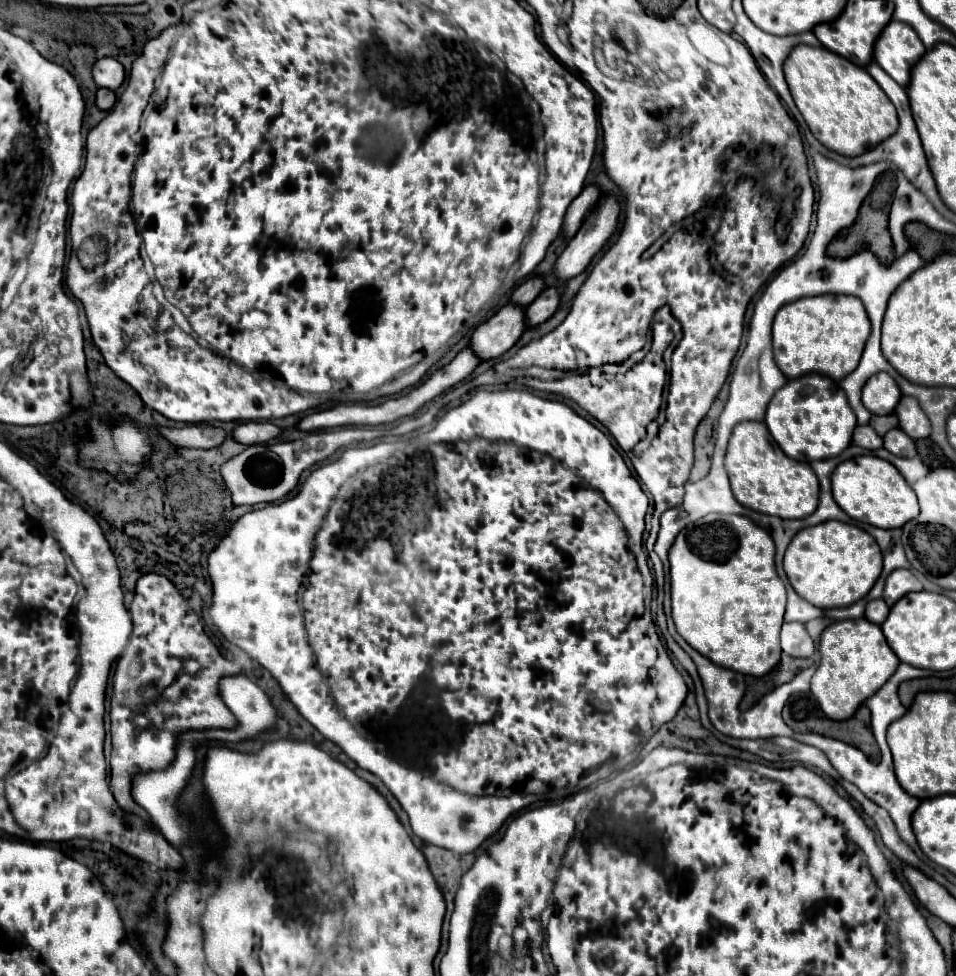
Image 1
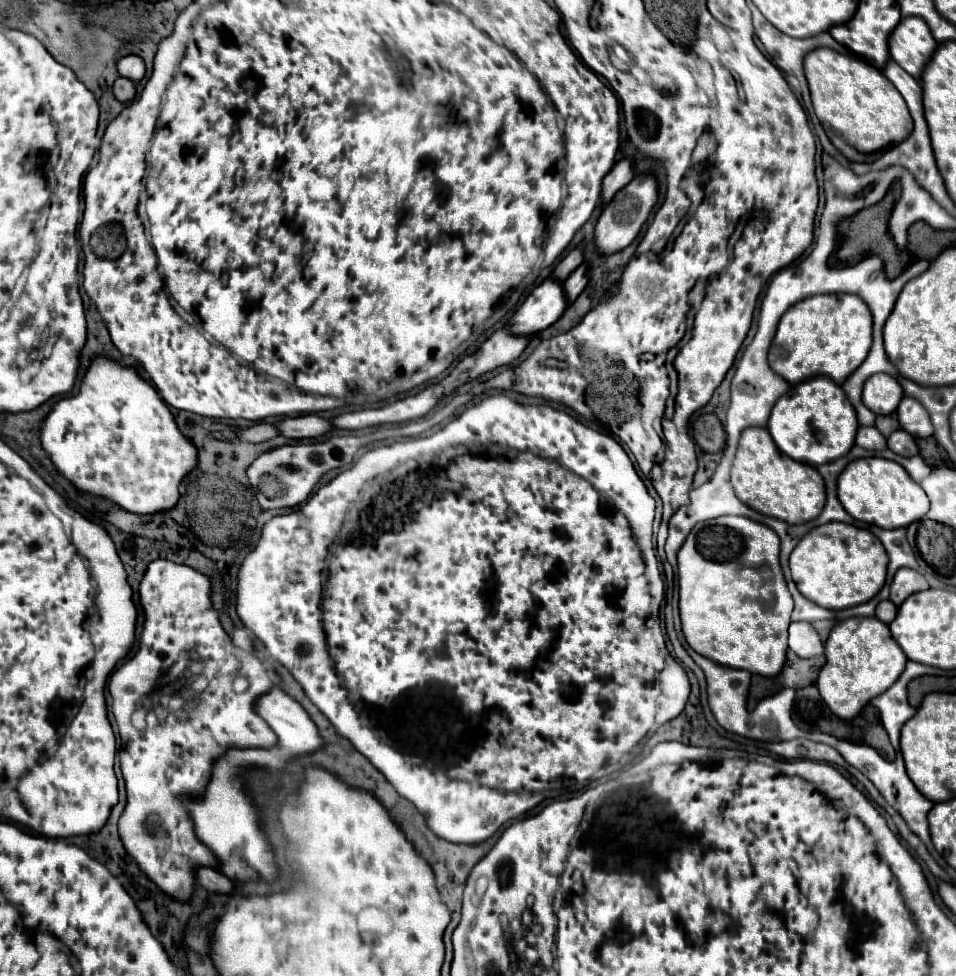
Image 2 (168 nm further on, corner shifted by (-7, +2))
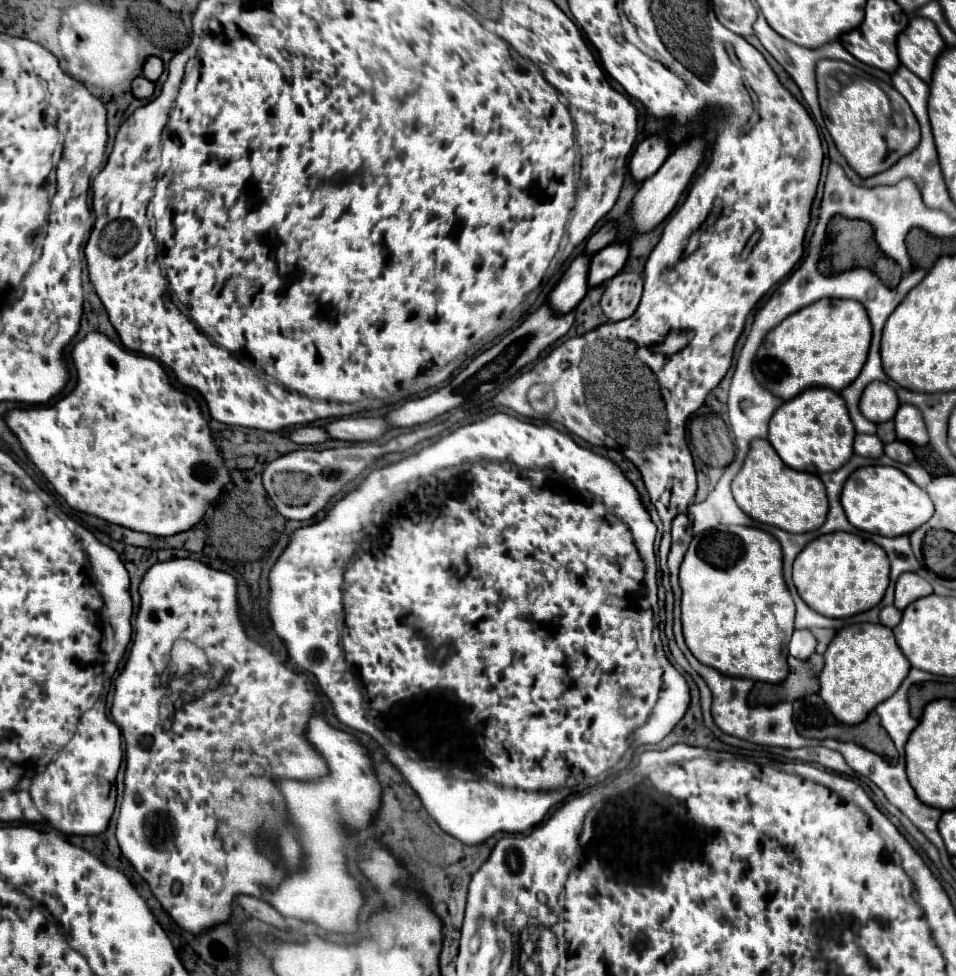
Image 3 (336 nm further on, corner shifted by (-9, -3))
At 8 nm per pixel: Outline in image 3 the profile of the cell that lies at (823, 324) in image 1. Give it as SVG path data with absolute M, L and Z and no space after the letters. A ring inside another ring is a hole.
M820 299L774 327L760 343L752 373L756 381L772 395L788 401L810 387L828 387L842 391L862 371L872 337L872 325L866 309L854 299Z

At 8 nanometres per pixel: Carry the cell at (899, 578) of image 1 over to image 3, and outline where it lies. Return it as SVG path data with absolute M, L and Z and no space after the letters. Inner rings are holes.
M904 573L896 581L896 601L894 601L894 605L896 605L896 609L904 611L912 601L926 597L930 593L932 593L932 585L926 579L922 579L916 573Z

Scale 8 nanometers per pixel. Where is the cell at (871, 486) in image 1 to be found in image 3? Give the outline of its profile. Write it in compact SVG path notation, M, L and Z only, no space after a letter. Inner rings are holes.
M860 467L856 469L844 489L842 489L842 507L846 511L848 521L866 533L876 533L884 537L900 537L922 527L934 513L932 501L928 493L910 481L896 467Z

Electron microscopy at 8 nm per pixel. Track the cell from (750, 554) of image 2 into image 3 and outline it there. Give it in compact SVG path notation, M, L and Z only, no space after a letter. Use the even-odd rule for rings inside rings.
M724 525L696 535L680 567L682 631L692 655L728 677L782 683L788 677L788 643L794 631L794 601L782 577L780 543L762 529Z

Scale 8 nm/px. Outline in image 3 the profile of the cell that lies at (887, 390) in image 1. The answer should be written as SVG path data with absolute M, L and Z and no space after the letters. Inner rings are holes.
M882 381L870 383L860 399L860 411L866 415L872 423L884 423L890 421L892 415L898 411L900 401L896 397L896 391Z

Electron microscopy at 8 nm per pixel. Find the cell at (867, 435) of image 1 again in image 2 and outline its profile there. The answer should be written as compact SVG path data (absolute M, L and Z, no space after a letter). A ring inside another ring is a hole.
M860 426L856 444L866 448L866 450L884 450L886 448L886 438L878 432L876 426Z

